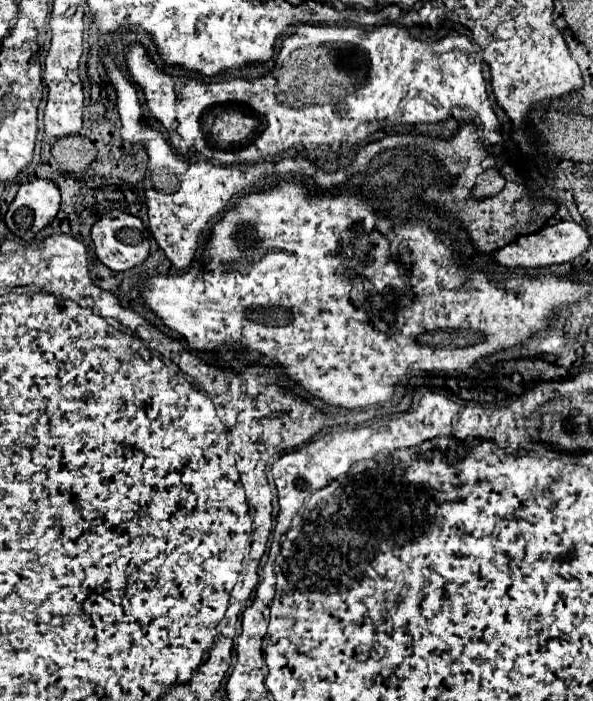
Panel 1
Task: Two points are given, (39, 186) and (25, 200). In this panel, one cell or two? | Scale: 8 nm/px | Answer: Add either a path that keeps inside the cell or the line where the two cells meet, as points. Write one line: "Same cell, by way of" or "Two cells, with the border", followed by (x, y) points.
Same cell, by way of (34, 196)

